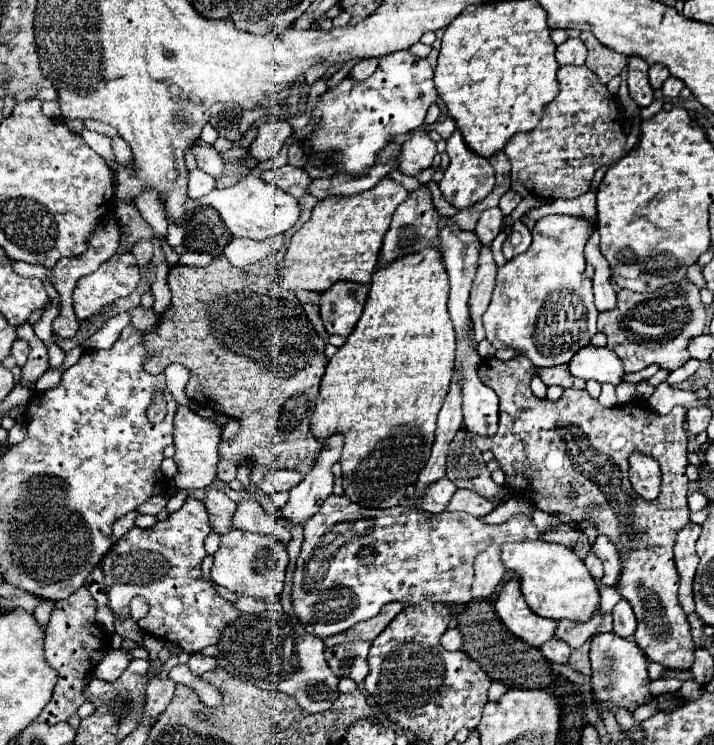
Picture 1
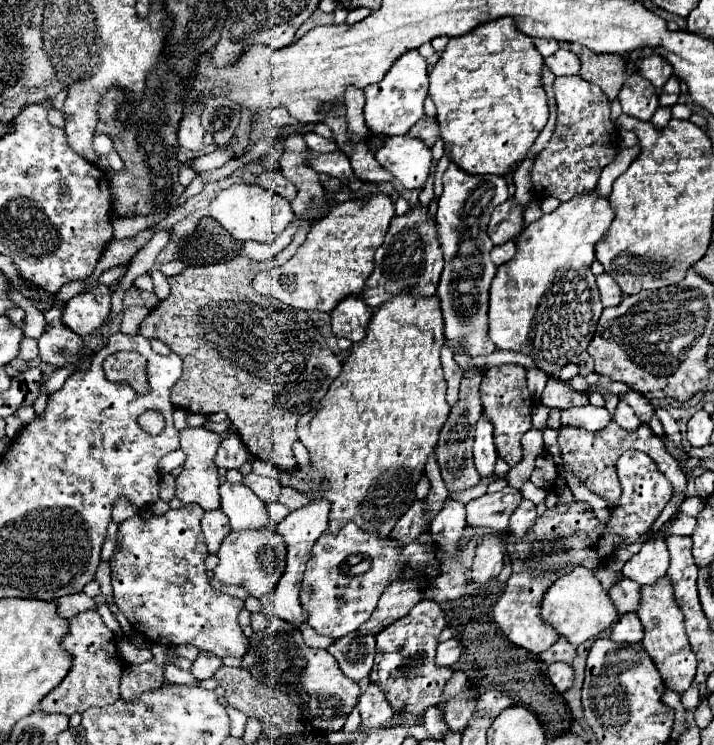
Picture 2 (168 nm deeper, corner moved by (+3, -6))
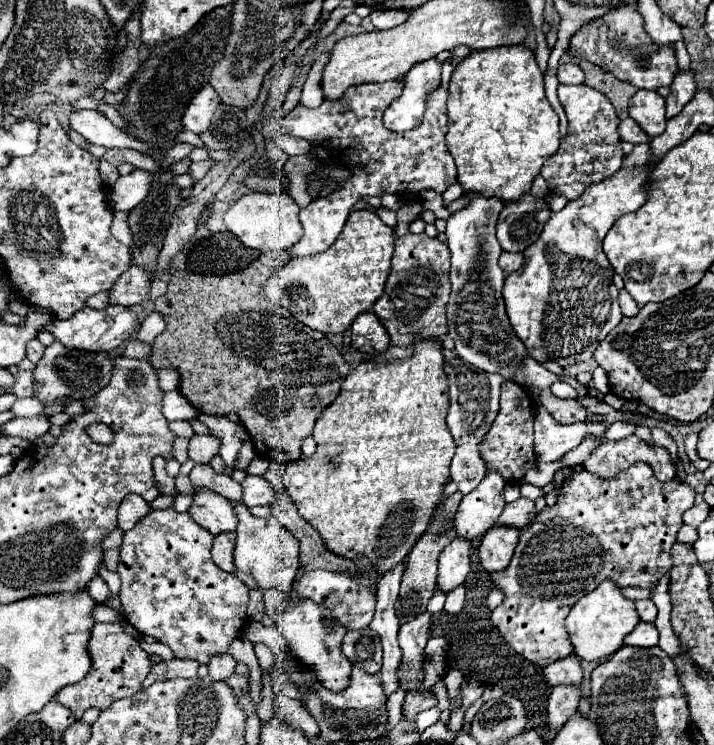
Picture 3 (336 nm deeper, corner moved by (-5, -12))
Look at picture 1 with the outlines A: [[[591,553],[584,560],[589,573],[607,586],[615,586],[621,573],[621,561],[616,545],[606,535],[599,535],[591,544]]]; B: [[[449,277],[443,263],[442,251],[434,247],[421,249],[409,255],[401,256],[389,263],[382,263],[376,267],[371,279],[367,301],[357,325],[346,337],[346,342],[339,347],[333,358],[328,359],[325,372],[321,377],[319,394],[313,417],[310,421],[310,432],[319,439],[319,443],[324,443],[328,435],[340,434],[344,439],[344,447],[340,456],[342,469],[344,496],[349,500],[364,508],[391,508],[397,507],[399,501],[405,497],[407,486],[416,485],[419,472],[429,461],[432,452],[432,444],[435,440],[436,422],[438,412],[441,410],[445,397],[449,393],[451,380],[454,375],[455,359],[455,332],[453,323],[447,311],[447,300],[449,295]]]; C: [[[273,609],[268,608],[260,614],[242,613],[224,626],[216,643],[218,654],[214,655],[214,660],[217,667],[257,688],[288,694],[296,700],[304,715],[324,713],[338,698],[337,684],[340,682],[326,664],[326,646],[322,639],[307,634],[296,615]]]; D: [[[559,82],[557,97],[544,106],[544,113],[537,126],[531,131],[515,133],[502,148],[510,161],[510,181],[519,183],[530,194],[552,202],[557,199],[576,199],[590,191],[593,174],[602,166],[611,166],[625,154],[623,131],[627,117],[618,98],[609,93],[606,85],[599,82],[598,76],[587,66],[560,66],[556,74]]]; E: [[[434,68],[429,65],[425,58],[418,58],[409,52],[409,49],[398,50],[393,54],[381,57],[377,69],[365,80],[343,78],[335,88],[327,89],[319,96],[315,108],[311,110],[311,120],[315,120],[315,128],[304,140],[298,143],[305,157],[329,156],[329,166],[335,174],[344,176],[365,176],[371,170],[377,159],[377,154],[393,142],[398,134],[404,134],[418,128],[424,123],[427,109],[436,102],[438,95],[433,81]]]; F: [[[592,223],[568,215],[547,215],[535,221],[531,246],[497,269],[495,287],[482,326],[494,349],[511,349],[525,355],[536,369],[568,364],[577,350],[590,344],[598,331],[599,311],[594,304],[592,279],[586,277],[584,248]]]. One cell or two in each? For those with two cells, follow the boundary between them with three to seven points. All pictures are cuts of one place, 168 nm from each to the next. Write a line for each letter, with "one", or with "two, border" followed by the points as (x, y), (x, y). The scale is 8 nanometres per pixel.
A: two, border (591, 553), (601, 563), (603, 577)
B: one
C: one
D: one
E: one
F: one

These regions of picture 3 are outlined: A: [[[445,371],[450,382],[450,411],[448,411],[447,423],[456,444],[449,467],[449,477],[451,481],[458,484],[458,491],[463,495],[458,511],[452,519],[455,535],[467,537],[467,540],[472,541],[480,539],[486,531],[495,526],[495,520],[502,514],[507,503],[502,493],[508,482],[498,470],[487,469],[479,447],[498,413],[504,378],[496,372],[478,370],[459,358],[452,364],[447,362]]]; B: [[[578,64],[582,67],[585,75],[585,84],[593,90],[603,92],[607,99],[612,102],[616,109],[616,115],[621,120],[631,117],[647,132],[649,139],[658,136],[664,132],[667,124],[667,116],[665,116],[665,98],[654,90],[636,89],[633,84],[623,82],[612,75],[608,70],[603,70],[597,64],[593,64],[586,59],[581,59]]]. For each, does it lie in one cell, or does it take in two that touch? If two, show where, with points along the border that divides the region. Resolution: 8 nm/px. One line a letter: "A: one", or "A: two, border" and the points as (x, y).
A: two, border (487, 469), (477, 485), (463, 495)
B: two, border (637, 89), (628, 100), (627, 112), (629, 116)

